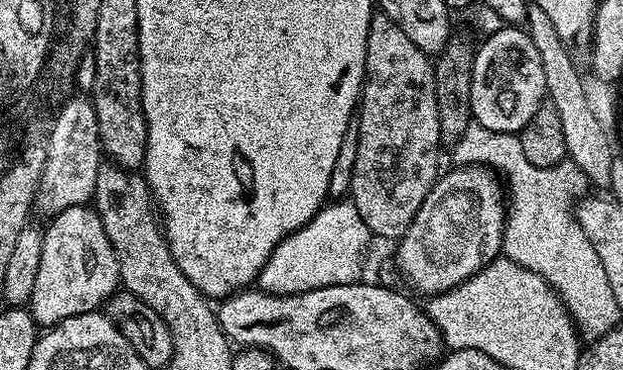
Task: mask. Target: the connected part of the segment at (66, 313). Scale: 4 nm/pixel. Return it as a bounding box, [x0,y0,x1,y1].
[27,205,121,327]

